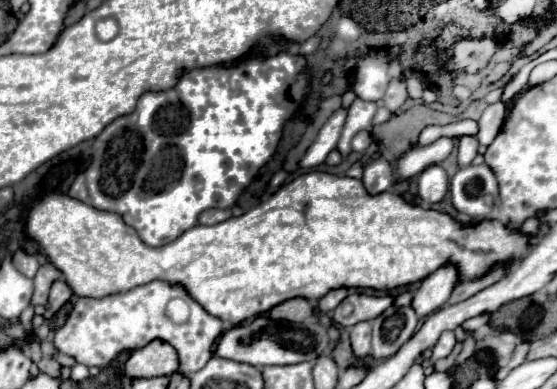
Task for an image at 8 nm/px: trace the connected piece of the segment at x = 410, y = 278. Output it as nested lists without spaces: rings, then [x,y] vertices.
[[[318,171],[298,175],[282,185],[268,201],[246,211],[242,217],[232,217],[210,227],[192,227],[174,243],[160,249],[144,245],[138,233],[128,227],[118,213],[94,209],[64,193],[48,193],[34,201],[26,213],[24,233],[32,241],[38,241],[48,263],[62,273],[62,279],[76,297],[106,297],[150,281],[166,281],[182,285],[210,315],[230,321],[232,325],[266,313],[292,297],[318,301],[334,287],[394,289],[398,285],[416,283],[452,259],[462,277],[476,279],[484,275],[492,263],[506,263],[528,247],[528,237],[520,235],[516,229],[508,229],[502,221],[482,221],[478,227],[464,227],[464,223],[454,221],[446,213],[414,207],[400,195],[388,191],[372,197],[366,193],[360,179]]]

